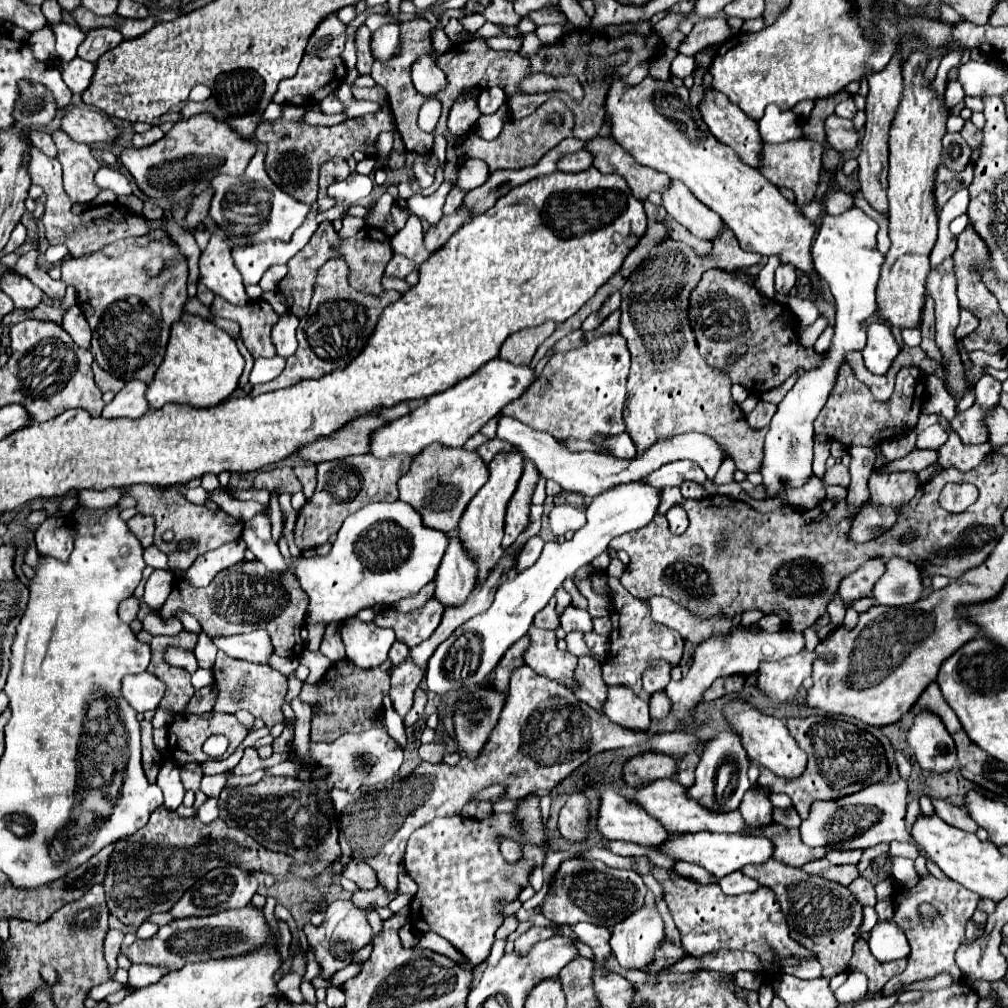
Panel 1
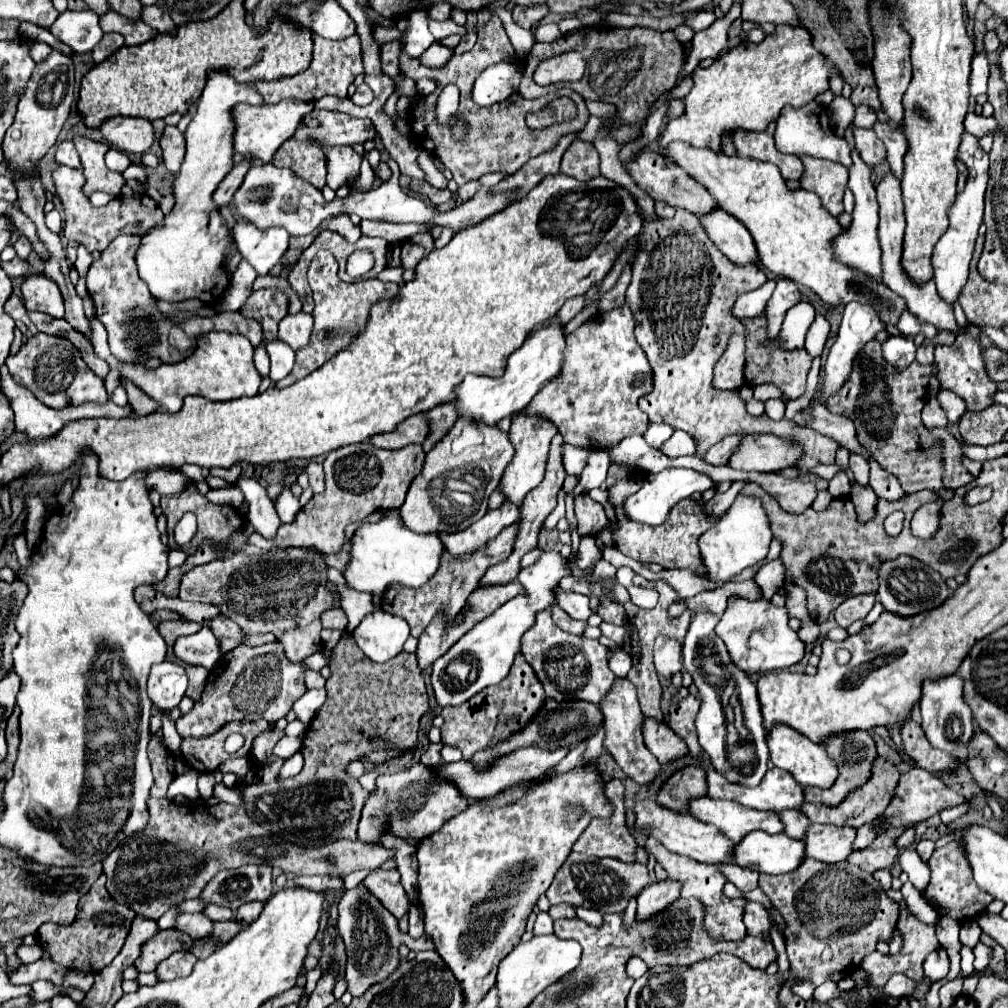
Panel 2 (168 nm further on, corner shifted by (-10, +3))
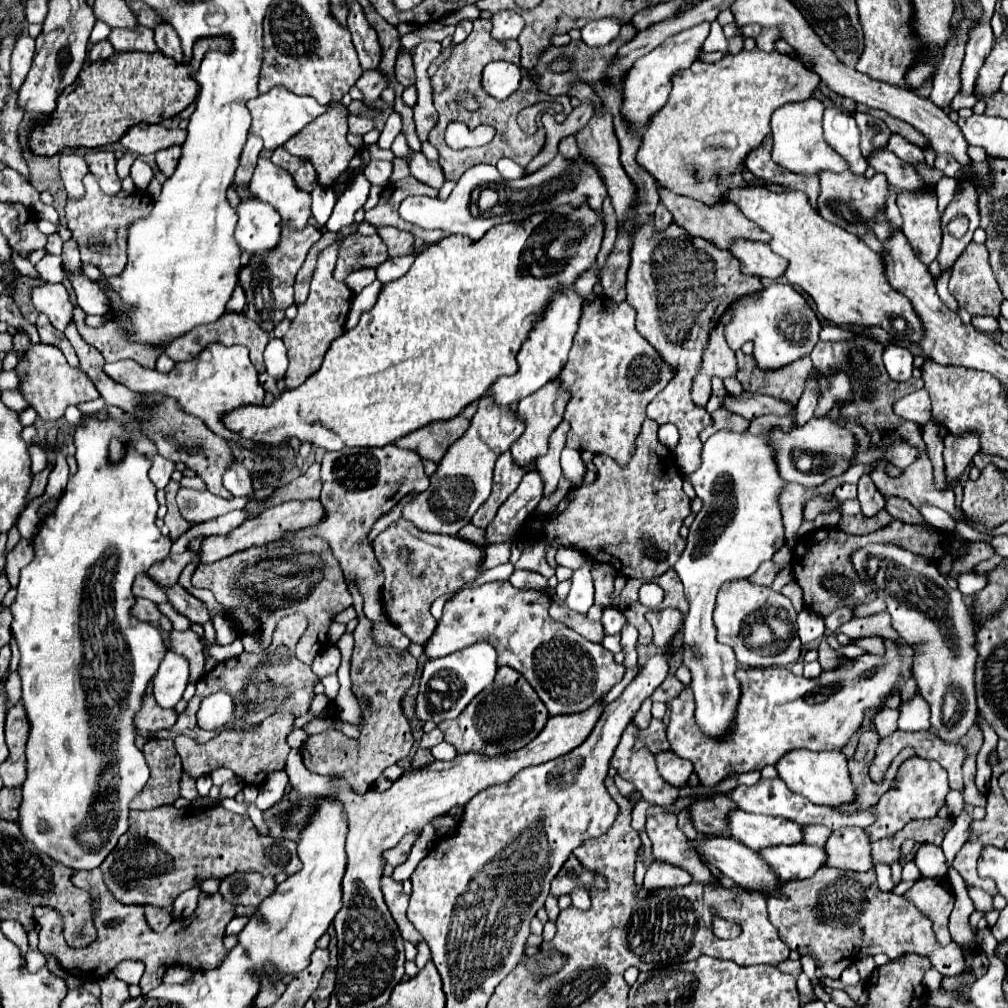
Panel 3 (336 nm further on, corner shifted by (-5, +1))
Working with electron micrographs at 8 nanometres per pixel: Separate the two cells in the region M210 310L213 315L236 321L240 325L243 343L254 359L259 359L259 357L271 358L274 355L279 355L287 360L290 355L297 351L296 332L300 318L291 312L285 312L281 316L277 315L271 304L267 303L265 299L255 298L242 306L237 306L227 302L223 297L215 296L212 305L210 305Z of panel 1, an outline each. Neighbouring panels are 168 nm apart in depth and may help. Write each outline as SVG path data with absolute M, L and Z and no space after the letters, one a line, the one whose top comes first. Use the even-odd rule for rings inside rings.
M215 296L210 310L213 315L236 321L240 325L243 343L254 359L276 355L275 346L271 342L271 329L280 315L265 299L255 298L237 306L223 297Z
M285 312L279 316L277 323L271 329L271 342L275 346L276 355L283 357L285 360L293 355L298 348L296 332L300 318L291 312Z

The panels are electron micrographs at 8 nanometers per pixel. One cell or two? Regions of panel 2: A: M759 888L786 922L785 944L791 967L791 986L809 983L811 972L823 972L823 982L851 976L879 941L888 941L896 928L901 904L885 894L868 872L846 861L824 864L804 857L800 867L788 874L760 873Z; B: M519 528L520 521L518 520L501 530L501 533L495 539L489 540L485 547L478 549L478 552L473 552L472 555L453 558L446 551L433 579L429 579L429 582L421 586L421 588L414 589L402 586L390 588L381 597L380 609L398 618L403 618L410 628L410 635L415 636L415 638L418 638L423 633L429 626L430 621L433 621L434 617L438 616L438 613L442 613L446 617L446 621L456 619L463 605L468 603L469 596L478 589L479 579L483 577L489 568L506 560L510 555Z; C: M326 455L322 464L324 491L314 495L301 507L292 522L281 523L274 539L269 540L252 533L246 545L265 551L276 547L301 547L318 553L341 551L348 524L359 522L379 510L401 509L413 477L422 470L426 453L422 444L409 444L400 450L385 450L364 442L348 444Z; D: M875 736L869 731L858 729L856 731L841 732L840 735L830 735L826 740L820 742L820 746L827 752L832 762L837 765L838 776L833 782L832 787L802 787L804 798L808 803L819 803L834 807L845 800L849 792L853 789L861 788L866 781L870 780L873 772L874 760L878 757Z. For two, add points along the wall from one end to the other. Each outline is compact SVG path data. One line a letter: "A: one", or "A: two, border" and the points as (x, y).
A: one
B: one
C: one
D: one

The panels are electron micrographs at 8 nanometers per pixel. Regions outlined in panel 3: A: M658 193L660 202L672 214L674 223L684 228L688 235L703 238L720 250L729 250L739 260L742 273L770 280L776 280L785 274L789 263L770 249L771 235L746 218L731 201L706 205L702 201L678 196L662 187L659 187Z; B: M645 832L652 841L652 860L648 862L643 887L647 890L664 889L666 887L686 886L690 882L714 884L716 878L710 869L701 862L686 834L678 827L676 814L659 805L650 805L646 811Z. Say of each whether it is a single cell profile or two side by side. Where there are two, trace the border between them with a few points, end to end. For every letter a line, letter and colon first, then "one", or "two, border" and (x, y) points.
A: two, border (768, 243), (750, 239), (736, 239), (730, 244), (729, 250)
B: two, border (652, 860), (680, 866), (691, 876), (693, 881)

